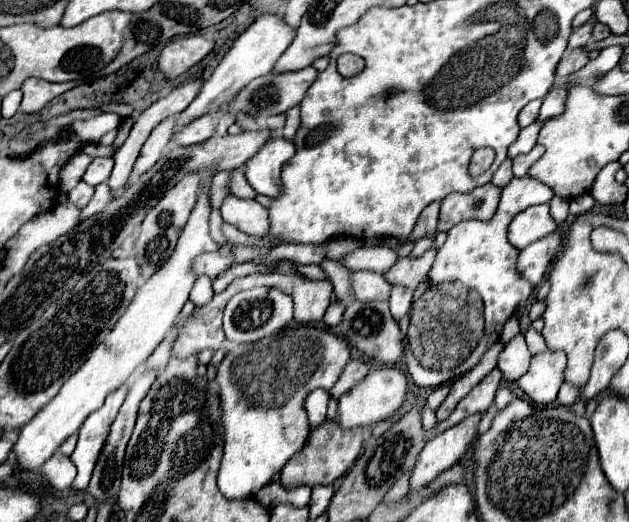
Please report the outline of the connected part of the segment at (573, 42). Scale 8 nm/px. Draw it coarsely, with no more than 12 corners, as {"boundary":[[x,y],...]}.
{"boundary":[[591,22],[573,30],[567,48],[583,48],[591,42]]}

